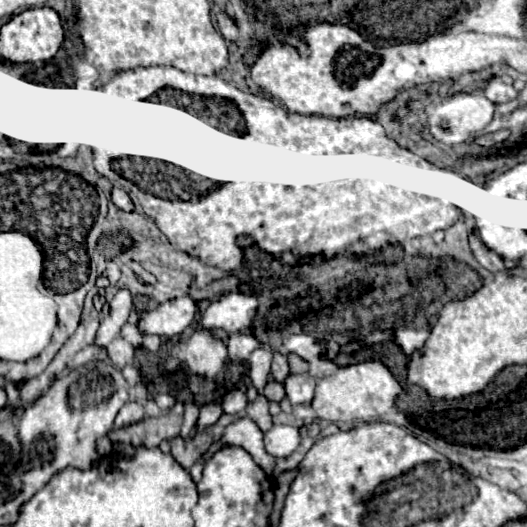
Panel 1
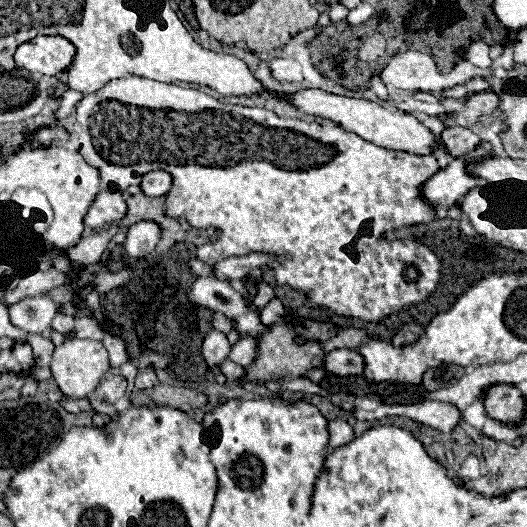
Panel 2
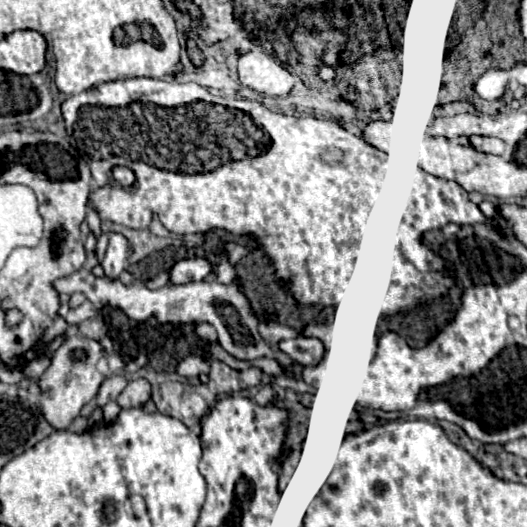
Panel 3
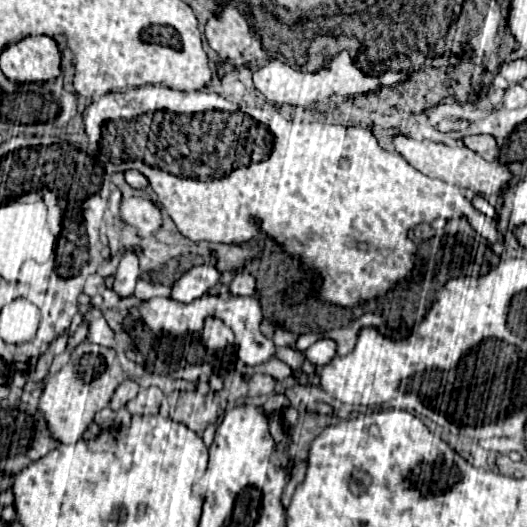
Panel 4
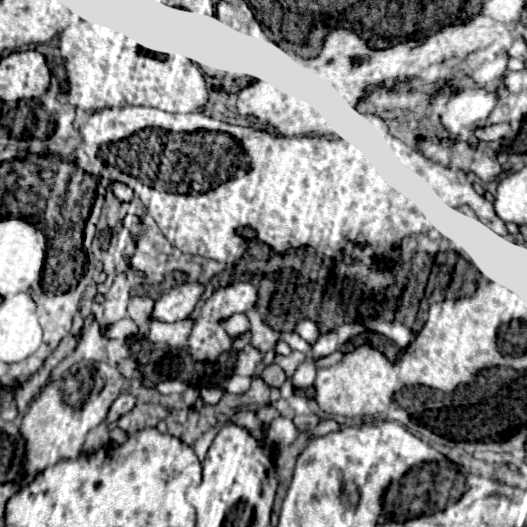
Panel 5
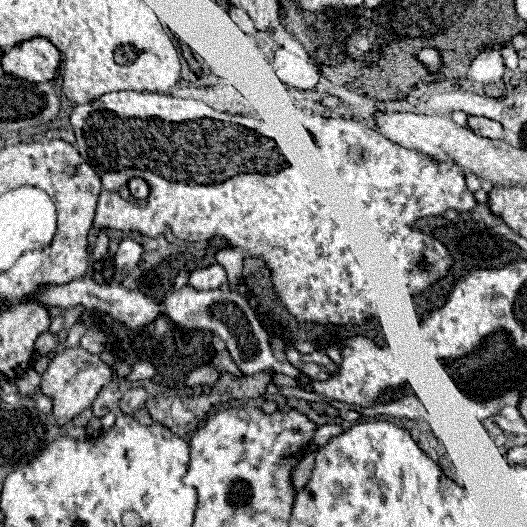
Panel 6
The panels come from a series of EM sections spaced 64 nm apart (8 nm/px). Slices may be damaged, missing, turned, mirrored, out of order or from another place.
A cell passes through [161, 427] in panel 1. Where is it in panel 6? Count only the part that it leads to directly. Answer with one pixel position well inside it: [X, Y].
[135, 398]

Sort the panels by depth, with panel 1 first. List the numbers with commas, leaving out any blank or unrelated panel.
1, 5, 4, 3, 6, 2

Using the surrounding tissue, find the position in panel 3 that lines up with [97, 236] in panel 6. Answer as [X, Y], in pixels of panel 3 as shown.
[87, 227]

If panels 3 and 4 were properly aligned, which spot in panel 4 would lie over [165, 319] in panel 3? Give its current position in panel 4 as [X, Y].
[180, 324]

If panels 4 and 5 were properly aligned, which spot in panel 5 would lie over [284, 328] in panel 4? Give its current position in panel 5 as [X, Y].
[281, 332]

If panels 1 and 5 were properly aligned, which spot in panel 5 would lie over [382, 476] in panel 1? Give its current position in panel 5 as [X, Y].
[377, 477]

